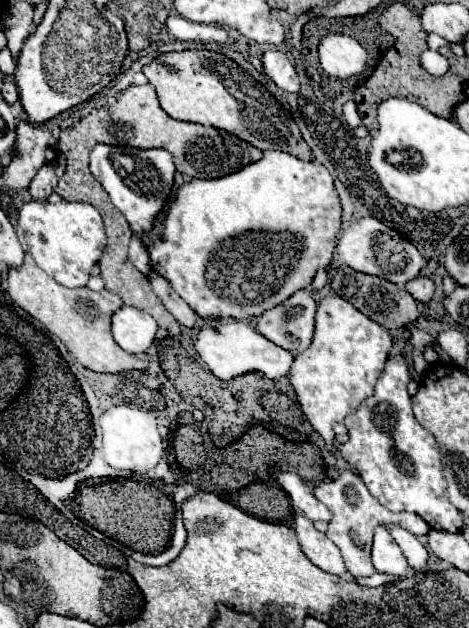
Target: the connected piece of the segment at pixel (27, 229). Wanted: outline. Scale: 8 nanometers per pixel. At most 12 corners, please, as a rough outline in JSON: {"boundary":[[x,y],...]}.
{"boundary":[[20,208],[22,248],[68,288],[86,286],[106,246],[98,210]]}

